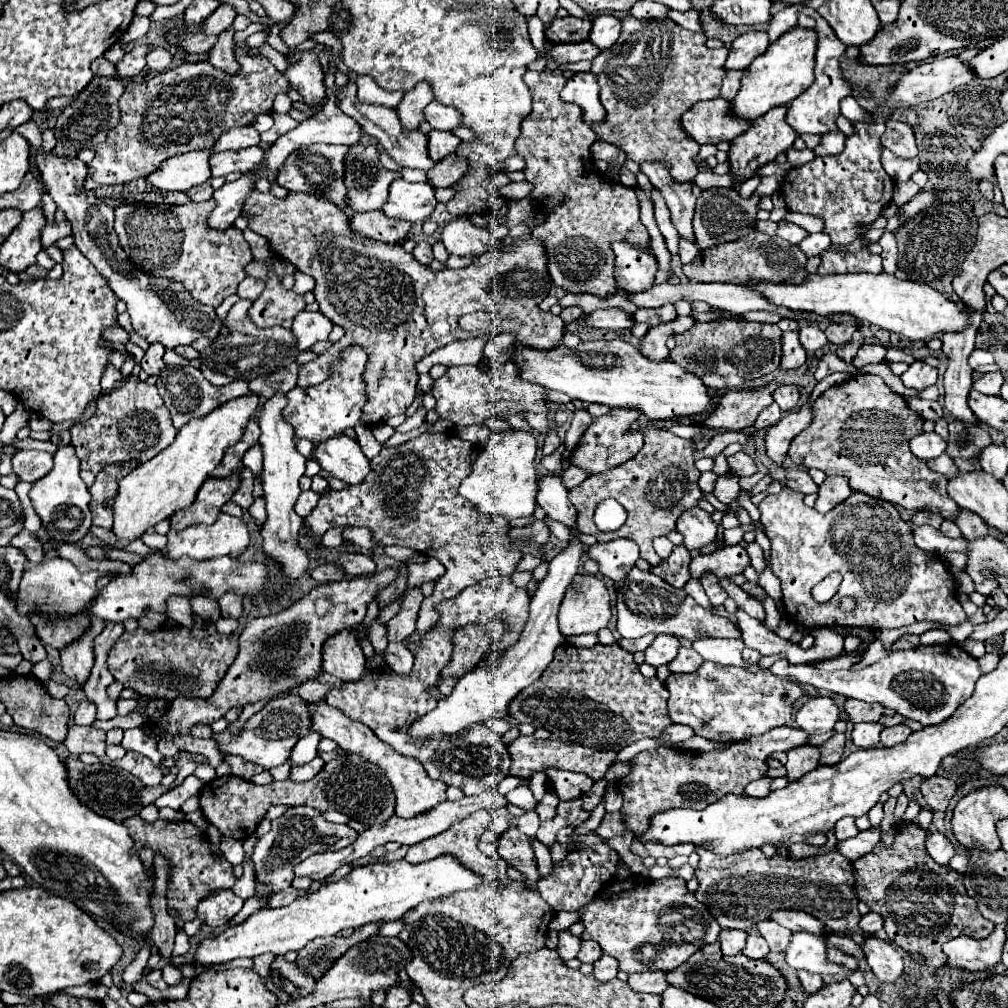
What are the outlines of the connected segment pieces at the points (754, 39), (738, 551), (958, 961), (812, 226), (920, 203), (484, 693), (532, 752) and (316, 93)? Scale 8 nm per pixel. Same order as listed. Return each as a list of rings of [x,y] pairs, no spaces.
[[[762,30],[746,32],[732,42],[724,68],[726,70],[744,70],[756,56],[764,54],[768,50],[768,46],[770,46],[770,40],[768,40],[766,32],[762,32]]]
[[[736,544],[736,546],[724,546],[722,550],[716,550],[706,556],[692,558],[690,574],[694,578],[700,578],[702,572],[710,570],[718,578],[726,578],[726,576],[742,574],[748,566],[750,566],[750,558],[748,558],[746,550],[740,544]]]
[[[1004,924],[996,926],[994,932],[984,940],[974,940],[970,936],[958,936],[944,946],[946,964],[964,970],[988,970],[1000,962],[1002,942],[1006,940]]]
[[[786,212],[784,220],[794,222],[796,226],[804,228],[806,232],[822,232],[822,218],[818,216],[808,216],[808,214],[796,214],[796,212]]]
[[[924,190],[924,192],[918,192],[918,194],[902,208],[902,214],[900,214],[902,224],[908,222],[910,218],[914,218],[914,214],[918,214],[922,208],[930,206],[930,204],[934,202],[934,196],[936,196],[936,190]]]
[[[578,528],[572,530],[572,542],[568,544],[568,548],[564,548],[552,562],[550,562],[550,570],[546,574],[546,578],[538,584],[538,592],[530,602],[530,618],[526,628],[522,630],[520,640],[508,648],[498,662],[498,670],[490,672],[486,668],[474,668],[468,674],[464,674],[454,692],[440,700],[436,710],[428,712],[426,716],[418,718],[412,728],[410,734],[414,738],[428,738],[434,732],[442,732],[442,734],[458,734],[460,730],[466,730],[470,724],[484,724],[488,718],[506,718],[508,716],[508,704],[510,700],[528,684],[536,682],[542,674],[542,670],[546,670],[546,666],[552,662],[552,654],[554,650],[564,642],[560,630],[558,630],[558,608],[562,602],[562,594],[566,592],[568,584],[572,582],[574,574],[578,572],[580,566],[580,556],[582,556],[582,546],[578,540],[580,532]]]
[[[518,736],[516,740],[512,740],[508,744],[508,752],[512,758],[512,766],[510,766],[510,776],[516,776],[522,780],[522,784],[530,784],[530,778],[536,772],[544,772],[548,768],[556,768],[556,770],[570,770],[570,772],[582,772],[586,776],[590,776],[594,782],[602,778],[602,774],[608,770],[608,766],[614,762],[616,752],[612,750],[596,750],[596,748],[588,748],[582,746],[580,742],[564,742],[564,740],[536,740],[534,736]]]
[[[298,52],[298,62],[290,62],[290,68],[284,72],[288,82],[298,90],[298,94],[302,96],[302,102],[306,106],[320,106],[324,100],[326,100],[326,86],[324,86],[324,72],[322,72],[322,66],[316,58],[314,52]]]

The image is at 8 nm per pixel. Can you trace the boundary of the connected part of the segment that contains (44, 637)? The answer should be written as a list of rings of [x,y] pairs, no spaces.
[[[30,614],[30,620],[36,628],[36,636],[56,650],[62,650],[62,646],[82,636],[84,630],[88,630],[90,626],[88,614],[74,614],[62,620],[50,620],[50,622],[46,622],[46,618],[42,618],[40,614]]]

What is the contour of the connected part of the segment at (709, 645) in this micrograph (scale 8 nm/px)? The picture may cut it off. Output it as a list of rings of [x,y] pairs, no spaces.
[[[702,636],[696,642],[692,642],[692,648],[704,656],[704,660],[712,660],[712,662],[720,662],[720,664],[734,664],[734,666],[742,666],[746,670],[760,670],[760,664],[752,664],[746,666],[742,662],[742,642],[730,642],[724,638],[710,638],[710,636]]]

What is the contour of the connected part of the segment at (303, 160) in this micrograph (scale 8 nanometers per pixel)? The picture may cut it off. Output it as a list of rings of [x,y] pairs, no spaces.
[[[314,144],[314,146],[300,146],[286,158],[286,162],[280,168],[280,174],[276,182],[292,192],[304,192],[304,194],[324,194],[330,198],[338,208],[348,212],[346,206],[346,190],[344,190],[344,154],[348,146],[340,144]]]

